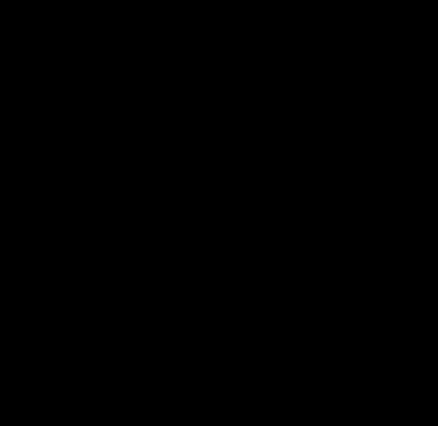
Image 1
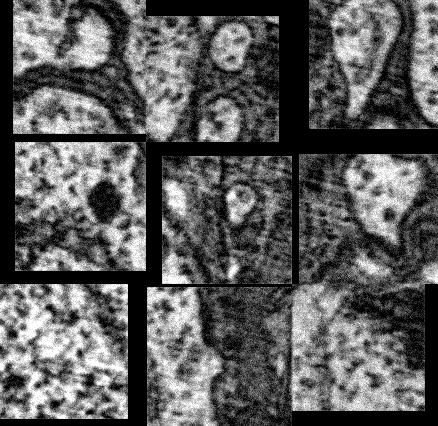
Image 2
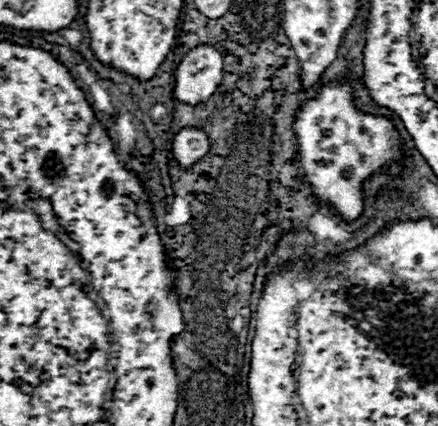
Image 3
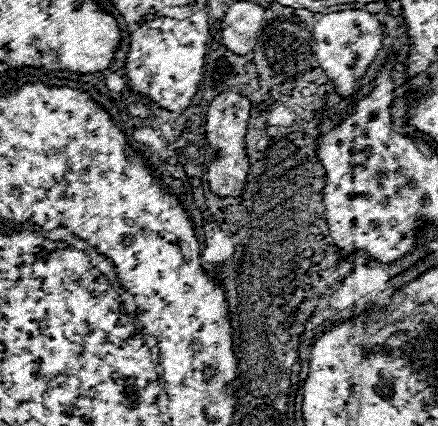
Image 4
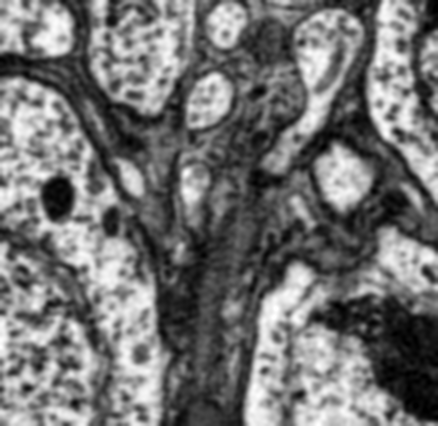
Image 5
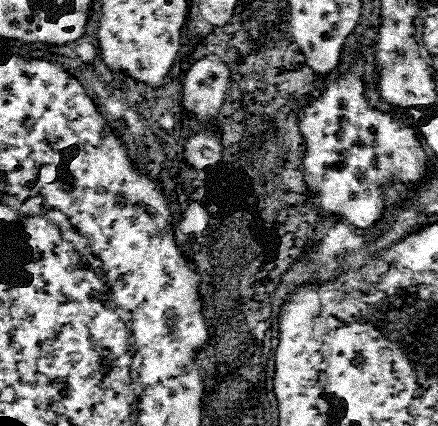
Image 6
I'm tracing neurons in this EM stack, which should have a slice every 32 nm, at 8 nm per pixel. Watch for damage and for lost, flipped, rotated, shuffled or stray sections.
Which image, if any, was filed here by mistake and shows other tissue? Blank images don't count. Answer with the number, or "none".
none

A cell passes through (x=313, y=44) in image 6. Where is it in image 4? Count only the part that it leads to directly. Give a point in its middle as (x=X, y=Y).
(x=346, y=42)

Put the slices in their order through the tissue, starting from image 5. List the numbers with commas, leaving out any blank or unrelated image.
5, 2, 3, 6, 4

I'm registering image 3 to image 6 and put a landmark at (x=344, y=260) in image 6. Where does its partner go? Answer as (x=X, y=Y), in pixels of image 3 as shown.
(x=327, y=257)

